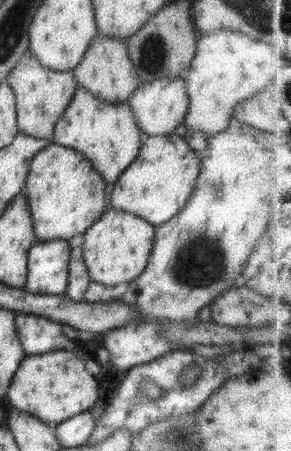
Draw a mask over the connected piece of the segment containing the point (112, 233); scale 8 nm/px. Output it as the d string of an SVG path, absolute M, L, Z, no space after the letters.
M109 208L80 238L85 265L91 279L106 286L130 282L146 268L152 253L156 226L120 209Z

